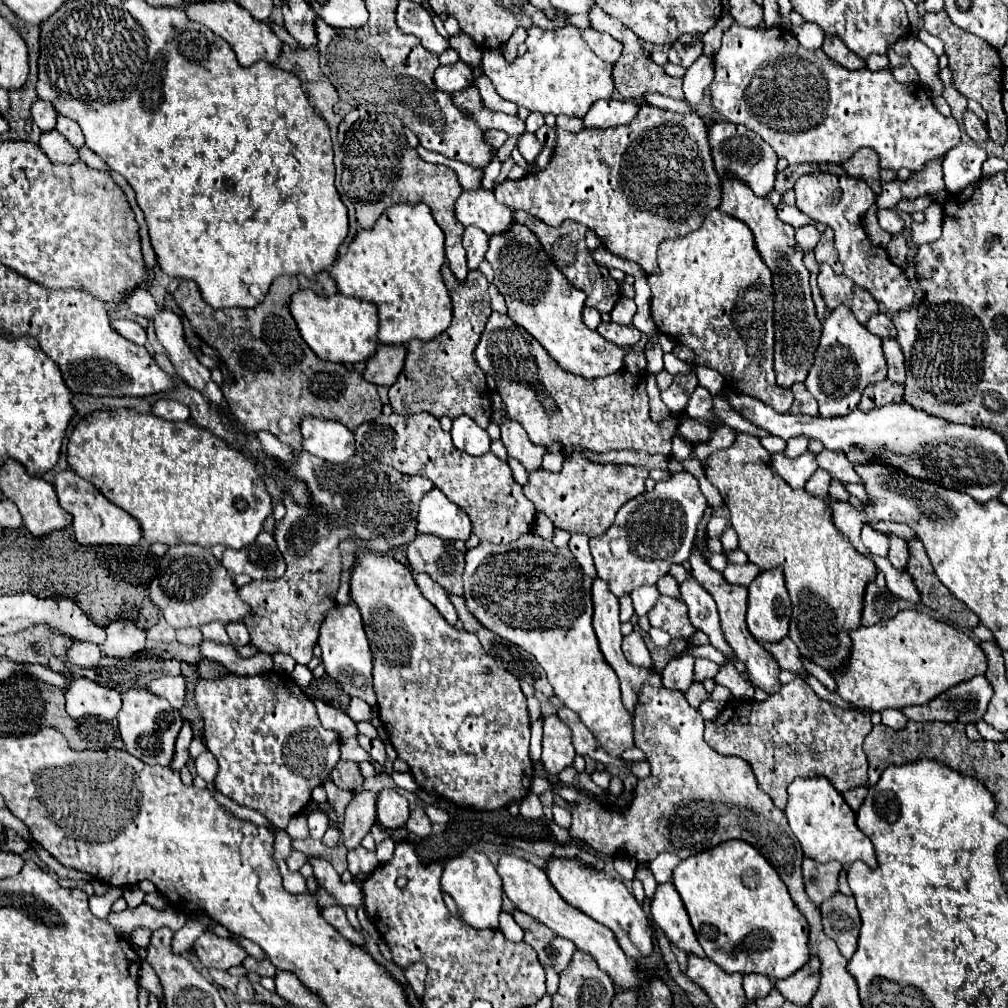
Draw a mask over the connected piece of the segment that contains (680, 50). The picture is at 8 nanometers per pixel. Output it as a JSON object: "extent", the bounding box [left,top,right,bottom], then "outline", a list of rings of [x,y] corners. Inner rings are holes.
{"extent":[668,36,702,68],"outline":[[[682,36],[676,44],[670,46],[668,50],[668,60],[672,64],[678,64],[678,66],[684,66],[684,68],[690,68],[696,58],[702,56],[702,42],[700,42],[700,36]]]}

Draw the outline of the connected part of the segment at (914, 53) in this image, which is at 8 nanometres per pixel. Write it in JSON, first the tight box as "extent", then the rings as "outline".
{"extent":[888,36,942,96],"outline":[[[904,36],[904,40],[898,40],[888,48],[890,68],[910,64],[918,70],[920,82],[930,92],[930,96],[942,94],[942,82],[938,78],[938,56],[916,36]]]}

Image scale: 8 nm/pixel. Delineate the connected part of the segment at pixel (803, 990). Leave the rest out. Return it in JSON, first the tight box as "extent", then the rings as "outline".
{"extent":[774,958,820,1006],"outline":[[[810,958],[798,972],[784,980],[776,980],[774,988],[790,1002],[798,1006],[808,1006],[820,982],[820,962],[818,958]]]}

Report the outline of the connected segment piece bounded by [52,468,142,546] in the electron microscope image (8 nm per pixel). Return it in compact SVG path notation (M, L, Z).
M60 470L52 486L56 488L56 496L60 500L60 506L72 514L72 528L78 544L90 546L90 544L118 544L118 546L134 546L140 542L140 524L122 508L112 504L108 498L104 498L90 482L80 480L72 470Z

